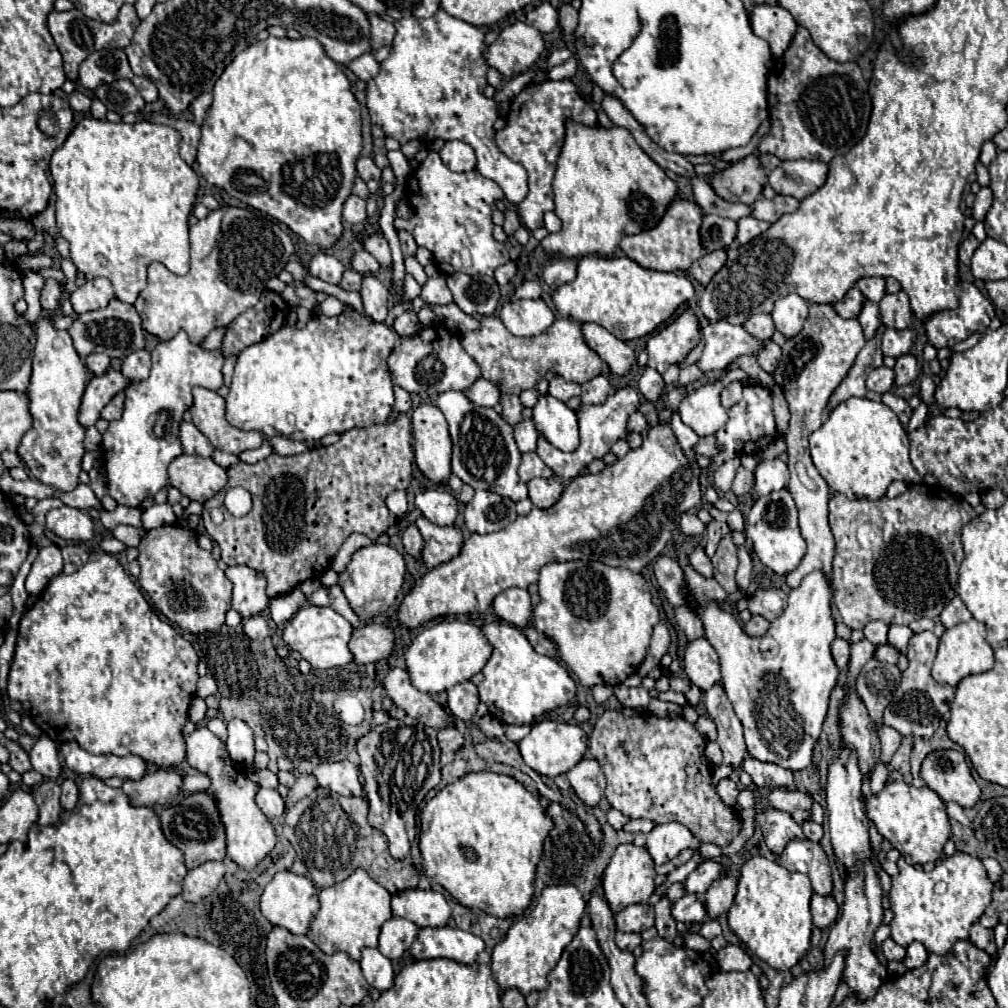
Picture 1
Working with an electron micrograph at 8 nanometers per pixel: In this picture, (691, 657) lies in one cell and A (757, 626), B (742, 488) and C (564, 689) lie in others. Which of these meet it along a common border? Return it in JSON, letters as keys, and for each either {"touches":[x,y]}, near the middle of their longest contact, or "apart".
{"A":"apart","B":"apart","C":"apart"}

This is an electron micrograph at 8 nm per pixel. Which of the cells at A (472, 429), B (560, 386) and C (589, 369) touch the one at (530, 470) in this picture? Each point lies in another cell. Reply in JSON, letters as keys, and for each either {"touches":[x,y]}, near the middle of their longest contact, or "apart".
{"A":{"touches":[517,470]},"B":"apart","C":"apart"}

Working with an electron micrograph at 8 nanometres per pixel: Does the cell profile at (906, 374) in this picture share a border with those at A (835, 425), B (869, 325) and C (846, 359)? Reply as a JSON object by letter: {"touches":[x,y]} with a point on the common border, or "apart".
{"A":"apart","B":"apart","C":"apart"}

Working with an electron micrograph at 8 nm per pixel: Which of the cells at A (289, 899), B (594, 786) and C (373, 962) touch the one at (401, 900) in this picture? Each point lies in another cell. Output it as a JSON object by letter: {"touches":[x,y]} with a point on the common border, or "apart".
{"A":"apart","B":"apart","C":"apart"}

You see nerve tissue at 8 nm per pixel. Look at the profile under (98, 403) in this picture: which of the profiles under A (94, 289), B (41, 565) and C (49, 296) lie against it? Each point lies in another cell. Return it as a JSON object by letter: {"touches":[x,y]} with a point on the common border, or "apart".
{"A":"apart","B":"apart","C":"apart"}

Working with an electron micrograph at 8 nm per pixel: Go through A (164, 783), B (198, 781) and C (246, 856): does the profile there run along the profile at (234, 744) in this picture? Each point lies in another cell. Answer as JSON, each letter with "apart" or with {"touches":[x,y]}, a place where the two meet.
{"A":"apart","B":"apart","C":{"touches":[232,758]}}

